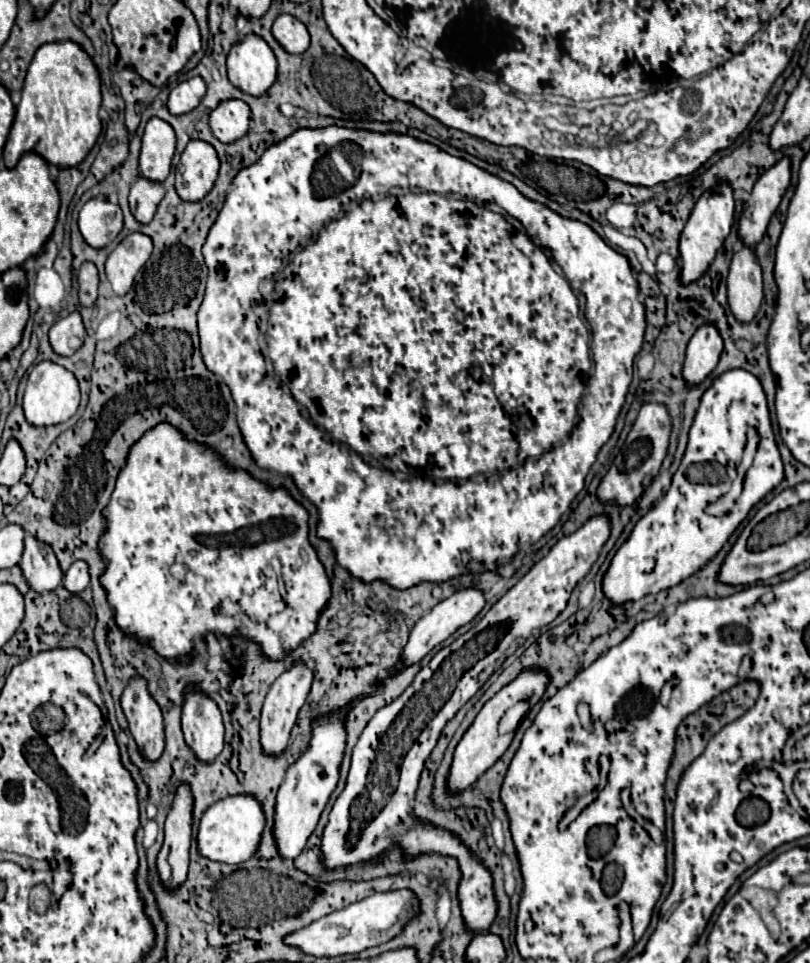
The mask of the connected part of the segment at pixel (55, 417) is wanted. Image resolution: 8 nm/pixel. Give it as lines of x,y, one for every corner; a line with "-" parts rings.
42,361
34,365
34,369
28,375
26,393
22,401
28,423
34,423
34,427
50,427
50,425
64,423
76,413
78,403
80,403
80,389
76,377
70,371
66,371
64,367
52,361

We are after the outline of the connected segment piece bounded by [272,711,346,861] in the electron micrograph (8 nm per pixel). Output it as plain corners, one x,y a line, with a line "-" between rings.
344,711
330,713
326,717
320,717
314,723
314,733
310,741
310,749
286,771
286,779
282,781
278,795
276,795
276,811
274,811
274,841
278,855
284,861
294,861
312,831
316,829
316,823
320,819
320,813
334,791
338,783
338,773
340,773
340,761
346,745
346,733
344,733

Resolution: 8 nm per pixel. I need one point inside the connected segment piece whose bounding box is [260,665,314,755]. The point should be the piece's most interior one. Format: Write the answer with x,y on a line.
289,692

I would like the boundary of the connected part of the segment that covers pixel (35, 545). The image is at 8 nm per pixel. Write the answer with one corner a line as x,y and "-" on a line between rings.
26,535
20,569
32,591
50,593
62,583
62,571
50,545

